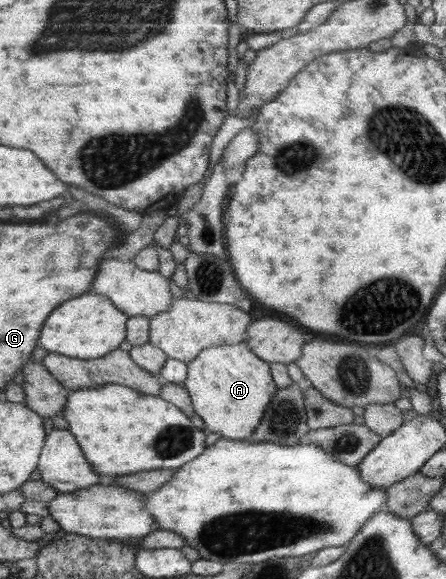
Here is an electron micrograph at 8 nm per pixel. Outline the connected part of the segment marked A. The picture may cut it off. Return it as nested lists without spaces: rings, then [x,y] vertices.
[[[248,343],[215,346],[204,349],[196,360],[188,364],[187,380],[182,383],[189,391],[195,412],[203,420],[206,432],[217,433],[226,439],[250,439],[265,416],[268,405],[277,394],[279,385],[271,373],[271,365],[252,352]]]

